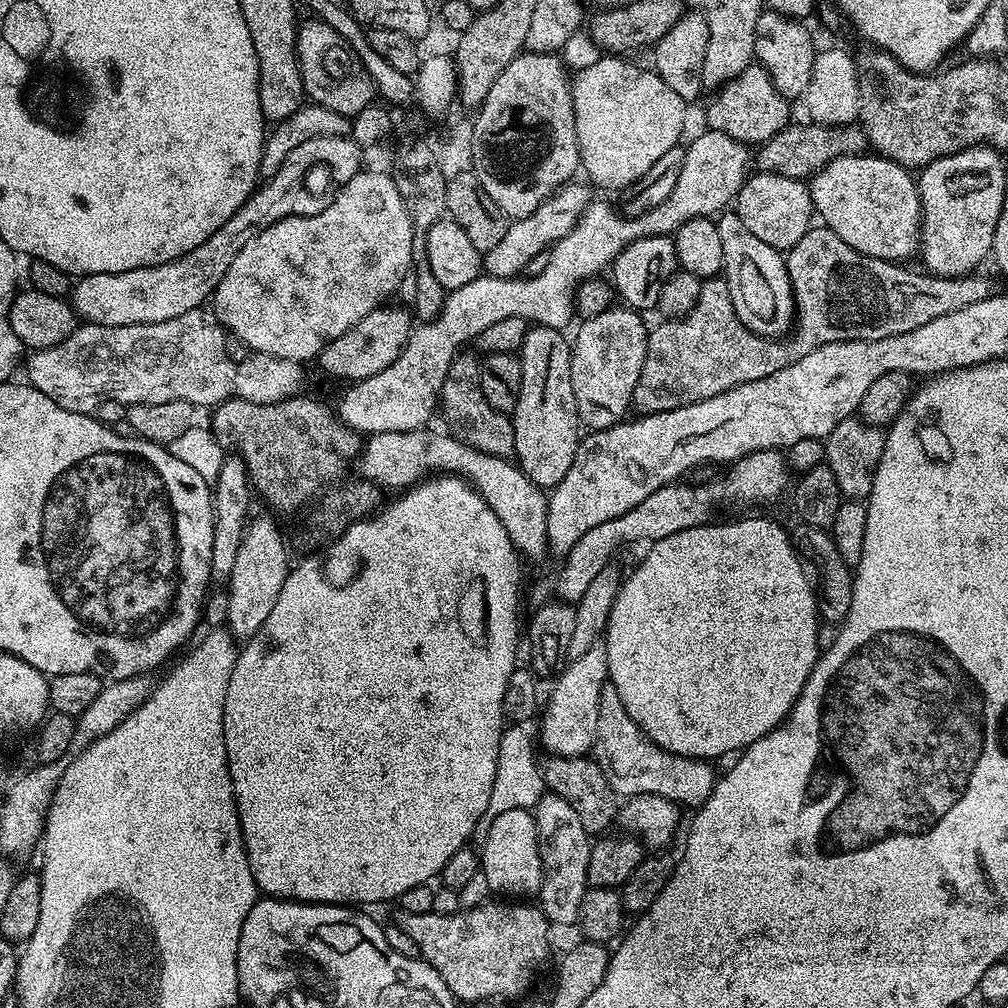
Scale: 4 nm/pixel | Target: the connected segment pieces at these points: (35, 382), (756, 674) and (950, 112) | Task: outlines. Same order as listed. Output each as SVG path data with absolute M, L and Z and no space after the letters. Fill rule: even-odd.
M195 308L190 310L190 314L181 314L179 318L170 318L170 322L154 322L153 324L135 324L134 326L102 326L101 324L81 323L70 334L70 338L66 338L62 342L58 342L58 346L50 346L49 348L38 348L31 353L32 356L28 360L28 376L27 383L32 387L42 390L42 394L46 394L46 398L50 398L54 402L58 402L58 406L62 406L71 412L91 413L95 409L97 403L101 400L117 400L123 404L153 404L154 402L178 402L185 400L193 406L201 406L200 404L209 404L215 406L223 402L223 400L245 400L246 402L258 402L259 404L269 404L270 402L278 402L279 400L287 400L289 396L301 395L304 384L304 372L301 361L287 360L286 358L278 358L277 356L261 356L259 354L249 354L242 362L234 362L224 352L225 337L220 336L222 328L215 319L208 320L207 311L204 308Z
M748 516L745 520L732 520L729 524L709 522L700 524L693 530L682 530L678 534L670 534L670 538L662 538L651 545L652 548L644 556L644 561L623 577L618 598L614 598L614 606L610 610L608 628L604 631L602 643L606 646L606 662L608 663L608 683L618 690L618 698L622 698L622 706L626 706L626 714L636 716L638 726L647 736L654 737L657 744L663 744L668 752L675 756L693 756L696 760L715 761L715 756L724 756L727 752L739 753L748 748L758 738L770 734L790 714L790 710L798 702L802 694L802 686L810 678L816 661L821 654L820 605L818 592L814 587L813 577L803 560L796 553L790 539L789 529L783 528L776 520L767 520L764 516ZM685 612L688 617L684 624L688 628L696 627L696 653L692 656L692 669L676 677L676 616ZM656 712L656 728L644 715L652 716ZM680 716L680 724L684 727L684 736L688 740L701 740L700 748L692 749L690 745L676 744L680 736L676 733L676 719Z
M864 46L860 53L855 53L854 59L860 87L858 123L866 134L871 151L885 156L887 160L903 164L909 170L919 170L931 160L963 150L966 142L963 128L964 115L968 113L968 92L974 92L972 86L974 82L982 80L982 74L997 69L998 66L992 58L968 58L968 61L960 63L957 68L952 68L949 72L921 74L909 72L890 53L871 46Z

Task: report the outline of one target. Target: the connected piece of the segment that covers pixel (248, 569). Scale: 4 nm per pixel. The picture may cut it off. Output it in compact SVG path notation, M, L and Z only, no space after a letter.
M268 516L253 517L246 526L242 545L234 569L226 586L229 596L227 628L235 639L247 640L266 622L274 605L278 602L278 593L288 577L290 563L284 544L284 538L277 524Z

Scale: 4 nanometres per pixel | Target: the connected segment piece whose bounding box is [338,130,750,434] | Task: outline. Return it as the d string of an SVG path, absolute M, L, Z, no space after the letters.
M711 130L691 137L687 143L682 174L678 174L678 183L662 206L654 206L654 210L646 210L641 216L625 218L613 205L612 209L608 204L589 203L570 234L552 245L546 256L548 265L541 272L523 278L482 274L474 282L466 282L466 286L451 289L441 312L428 323L420 322L413 327L402 354L386 370L345 387L348 389L341 394L338 407L340 421L361 434L424 428L432 411L437 411L447 371L464 346L460 344L475 341L494 322L503 322L505 318L522 318L541 328L567 329L567 324L574 320L574 297L580 283L599 277L603 268L611 269L620 251L630 242L643 236L672 236L694 218L712 218L723 213L750 175L749 145L730 138L730 134Z

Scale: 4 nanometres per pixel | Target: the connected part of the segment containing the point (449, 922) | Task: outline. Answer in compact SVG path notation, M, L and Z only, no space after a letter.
M506 903L510 904L476 904L454 914L397 911L394 923L414 938L420 959L438 970L457 1001L516 1000L535 982L536 971L548 960L550 921L535 903Z

